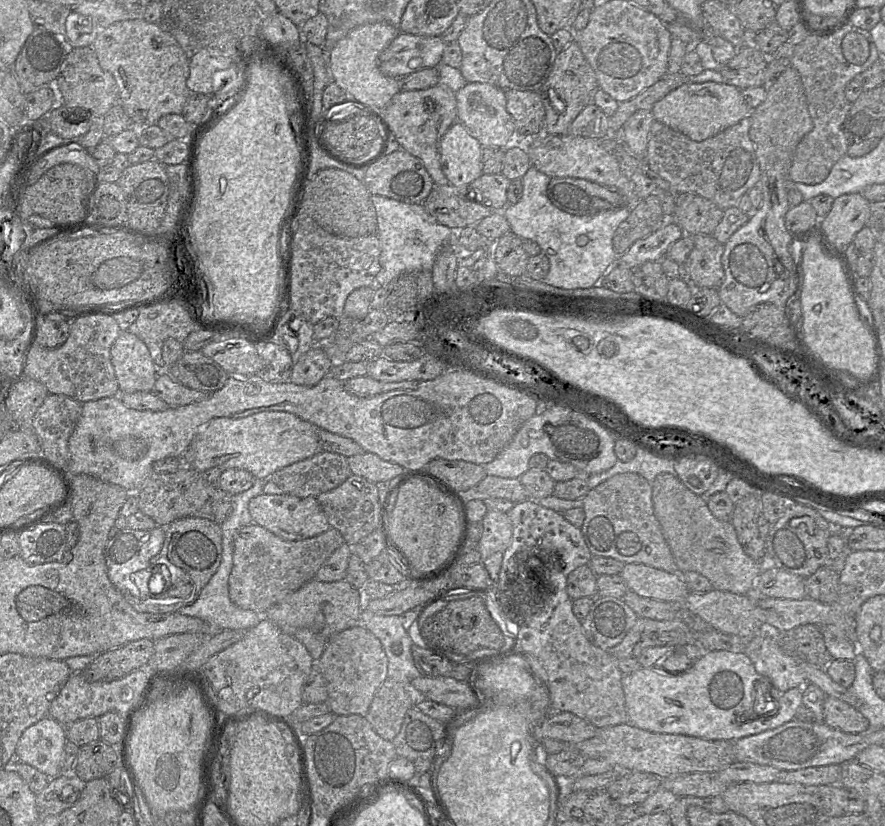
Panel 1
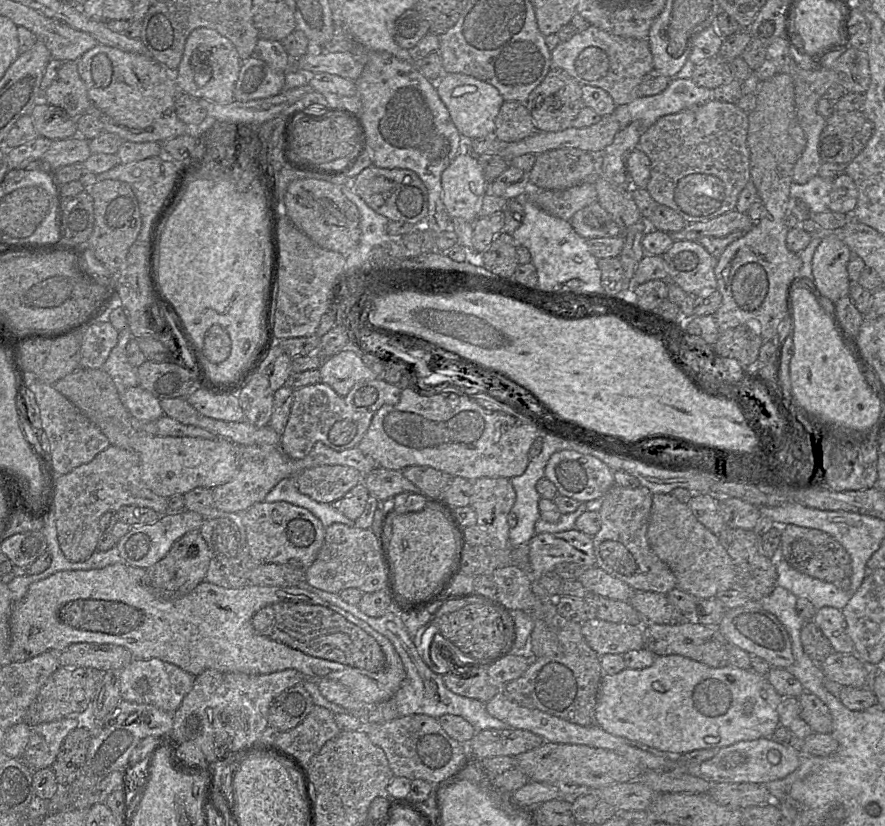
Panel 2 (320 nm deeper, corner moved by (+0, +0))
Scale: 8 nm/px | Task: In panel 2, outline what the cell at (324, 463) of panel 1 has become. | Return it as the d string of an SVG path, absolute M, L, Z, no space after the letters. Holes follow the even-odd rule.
M322 465L304 469L294 476L295 487L311 499L332 504L363 481L363 475L353 467Z

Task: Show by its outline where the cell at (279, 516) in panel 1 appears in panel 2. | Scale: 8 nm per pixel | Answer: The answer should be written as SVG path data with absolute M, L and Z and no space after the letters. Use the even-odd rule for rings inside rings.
M285 501L258 502L242 512L249 554L257 563L276 563L307 571L325 539L325 527L308 509Z

